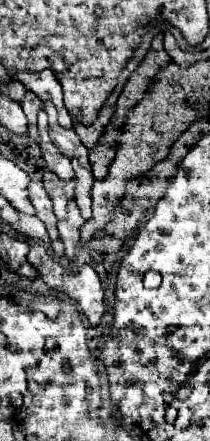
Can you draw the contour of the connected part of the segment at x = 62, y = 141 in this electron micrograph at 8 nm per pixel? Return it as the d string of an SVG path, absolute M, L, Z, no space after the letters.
M44 101L44 111L48 113L48 119L50 119L50 139L58 147L58 151L66 157L76 157L84 167L90 167L88 149L82 145L80 137L72 129L66 129L58 123L56 109L54 105L50 105L50 101Z

